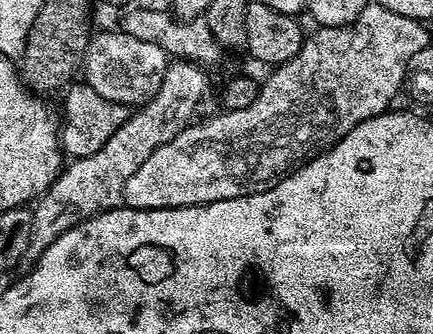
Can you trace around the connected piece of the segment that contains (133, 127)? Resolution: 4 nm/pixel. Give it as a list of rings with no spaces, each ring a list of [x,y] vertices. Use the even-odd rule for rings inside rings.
[[[175,59],[170,64],[153,99],[148,99],[128,119],[113,137],[89,157],[74,158],[66,164],[46,194],[39,197],[32,210],[30,239],[18,270],[26,273],[43,256],[45,249],[61,234],[76,224],[122,204],[125,182],[144,165],[161,145],[173,141],[196,118],[195,110],[207,91],[207,75],[198,62]]]

